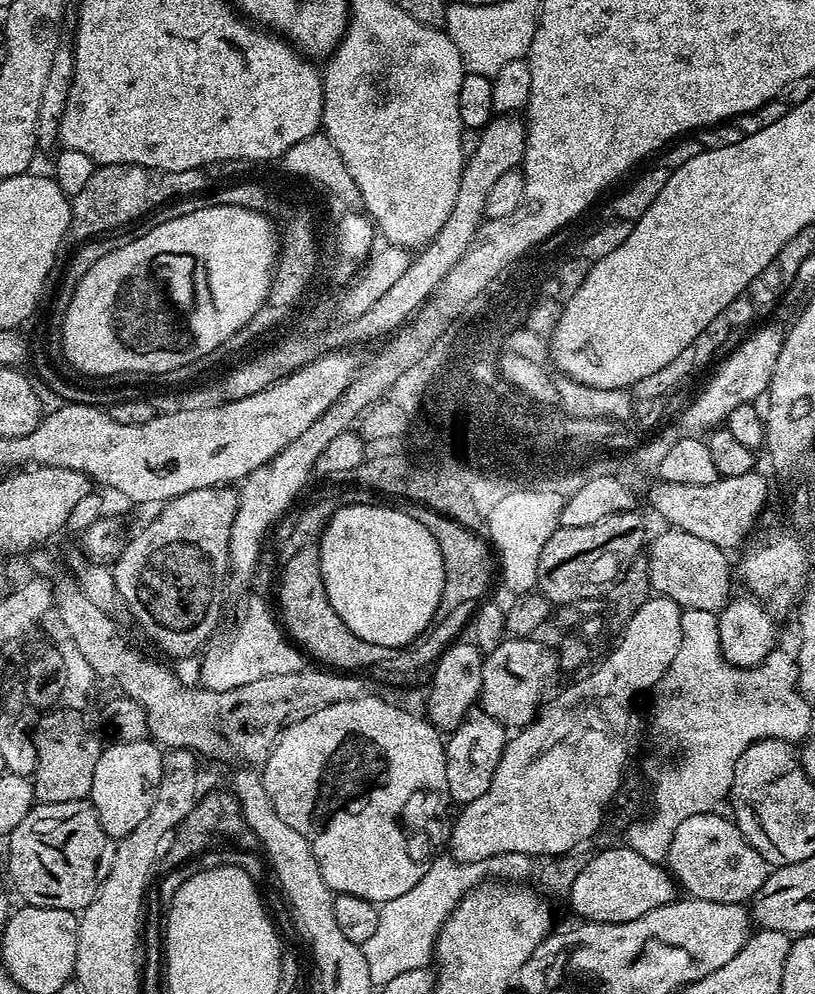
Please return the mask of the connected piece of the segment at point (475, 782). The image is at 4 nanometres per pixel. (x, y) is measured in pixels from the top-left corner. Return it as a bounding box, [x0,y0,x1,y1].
[444,710,509,806]

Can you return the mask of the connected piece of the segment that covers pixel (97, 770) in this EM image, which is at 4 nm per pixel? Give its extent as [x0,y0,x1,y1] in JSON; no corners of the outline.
[90,738,163,838]

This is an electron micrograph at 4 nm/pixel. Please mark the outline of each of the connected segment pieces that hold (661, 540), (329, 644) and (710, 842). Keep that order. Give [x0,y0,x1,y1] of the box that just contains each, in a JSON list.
[[646,530,734,614],[278,543,384,670],[666,814,770,904]]

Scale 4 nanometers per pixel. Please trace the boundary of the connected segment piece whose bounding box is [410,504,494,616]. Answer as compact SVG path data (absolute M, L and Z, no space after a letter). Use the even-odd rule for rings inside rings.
M412 504L410 511L415 520L422 522L422 526L426 526L430 534L434 534L434 542L438 542L438 550L442 550L444 589L436 611L438 615L444 616L452 612L458 604L466 600L479 605L487 597L484 595L487 594L488 587L492 584L492 572L494 576L494 552L489 541L481 533L471 532L466 526L434 510L424 508L421 504Z

